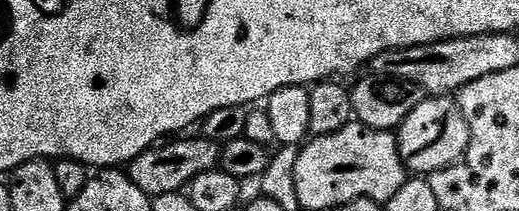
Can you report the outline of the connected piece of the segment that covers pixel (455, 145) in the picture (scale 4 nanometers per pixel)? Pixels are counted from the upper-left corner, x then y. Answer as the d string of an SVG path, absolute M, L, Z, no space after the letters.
M432 95L425 99L421 105L414 107L414 111L410 111L407 119L400 124L398 140L400 143L400 158L404 161L405 170L412 175L427 175L439 169L450 167L460 159L470 143L470 127L462 115L459 104L451 96Z

